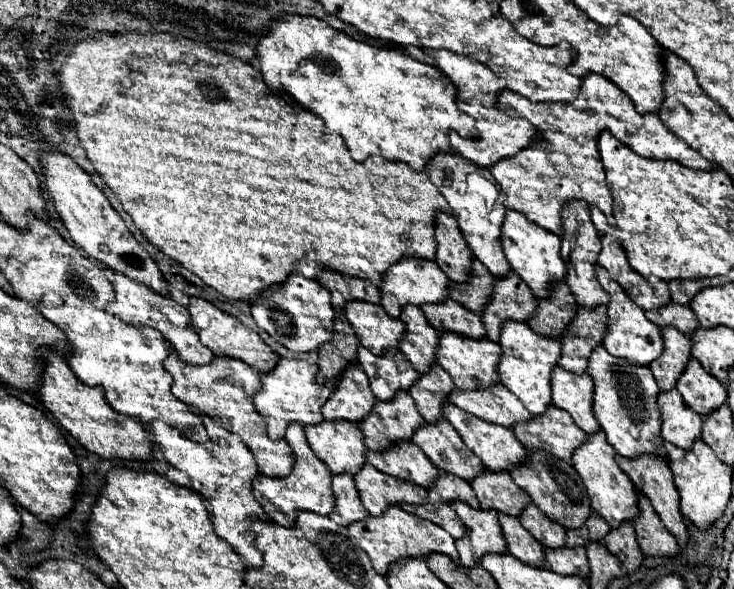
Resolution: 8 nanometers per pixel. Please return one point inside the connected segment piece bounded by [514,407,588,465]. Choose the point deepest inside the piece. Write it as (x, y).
(555, 432)

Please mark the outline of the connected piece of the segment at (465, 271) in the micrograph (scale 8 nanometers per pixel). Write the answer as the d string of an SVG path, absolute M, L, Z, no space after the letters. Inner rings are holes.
M448 213L436 215L436 263L454 283L466 283L470 277L470 265L474 255L466 241L462 241L462 233L458 229L458 221Z

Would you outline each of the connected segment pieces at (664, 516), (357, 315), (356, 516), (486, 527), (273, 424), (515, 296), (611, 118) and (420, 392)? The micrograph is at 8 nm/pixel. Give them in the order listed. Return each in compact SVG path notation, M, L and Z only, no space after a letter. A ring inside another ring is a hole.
M616 455L616 463L632 479L632 483L636 485L636 489L652 503L652 507L660 515L662 523L676 537L678 545L682 549L686 549L688 529L686 529L686 521L684 521L684 517L680 513L680 507L678 507L680 505L680 497L678 497L678 489L674 485L674 477L670 473L670 467L668 465L662 465L662 461L658 461L658 457L638 457L638 461L626 461L626 457L618 457Z
M354 301L346 309L346 319L354 327L360 343L374 355L384 355L386 349L398 349L406 335L406 325L400 319L392 319L380 305Z
M342 473L342 477L332 477L332 489L336 495L336 507L330 513L332 521L346 527L354 521L362 521L368 517L368 511L360 501L354 479L348 473Z
M462 501L450 503L450 507L458 513L458 517L466 525L466 537L456 541L458 555L466 569L478 567L480 559L488 553L506 553L506 541L502 535L502 527L498 523L498 513L472 509Z
M280 359L278 365L270 371L260 375L262 391L254 395L254 407L268 423L268 437L272 441L284 439L286 427L296 421L302 425L316 425L322 423L322 405L330 399L330 395L336 391L336 383L328 381L320 375L318 365L308 361L292 361L292 359Z
M512 271L508 277L504 279L496 279L494 285L494 295L490 299L490 303L486 305L484 313L482 313L482 323L486 325L488 337L490 341L500 341L500 327L502 321L510 319L510 321L520 321L520 323L528 323L530 317L534 317L534 311L538 307L538 301L534 297L534 293L530 293L530 287Z
M586 75L582 79L582 91L574 103L532 103L524 97L518 97L512 91L504 91L498 101L498 109L512 117L528 119L540 133L542 141L536 147L520 151L512 159L504 159L490 167L496 183L506 195L506 209L522 213L528 221L540 225L542 229L562 235L562 207L570 199L586 201L588 205L598 207L612 223L612 193L604 175L602 159L598 153L598 137L602 131L610 131L620 143L630 147L636 155L648 159L672 159L680 161L690 169L718 169L714 163L704 159L698 151L688 147L680 137L676 137L658 115L642 117L636 113L632 101L618 89L612 81L606 81L602 75Z
M432 365L430 373L422 375L418 385L410 389L410 395L414 397L414 403L418 405L418 411L426 417L428 423L438 423L444 419L442 407L448 401L448 395L456 389L450 375L440 367Z

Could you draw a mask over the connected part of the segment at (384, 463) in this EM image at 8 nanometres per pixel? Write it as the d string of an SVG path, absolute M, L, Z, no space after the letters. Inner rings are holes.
M402 445L402 449L390 449L390 453L368 451L368 463L380 469L386 475L416 483L424 489L430 489L438 479L440 471L424 455L418 445Z

